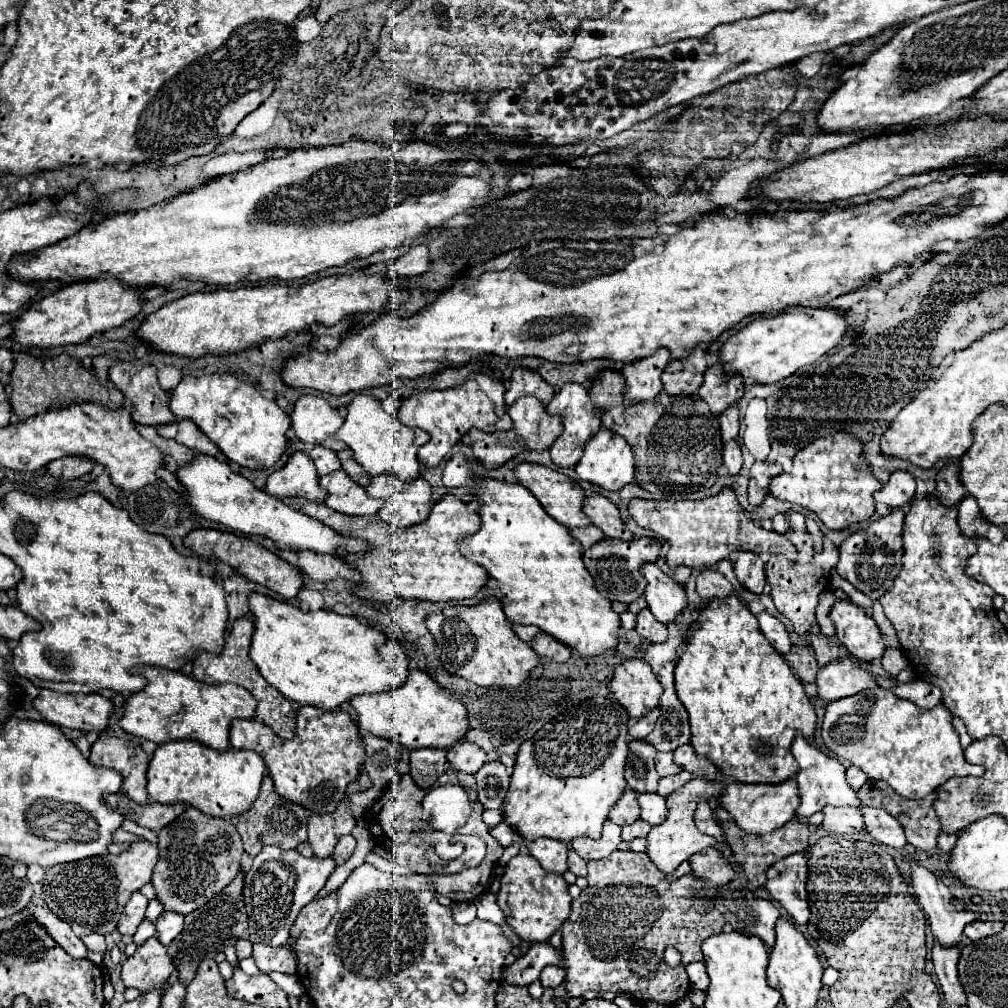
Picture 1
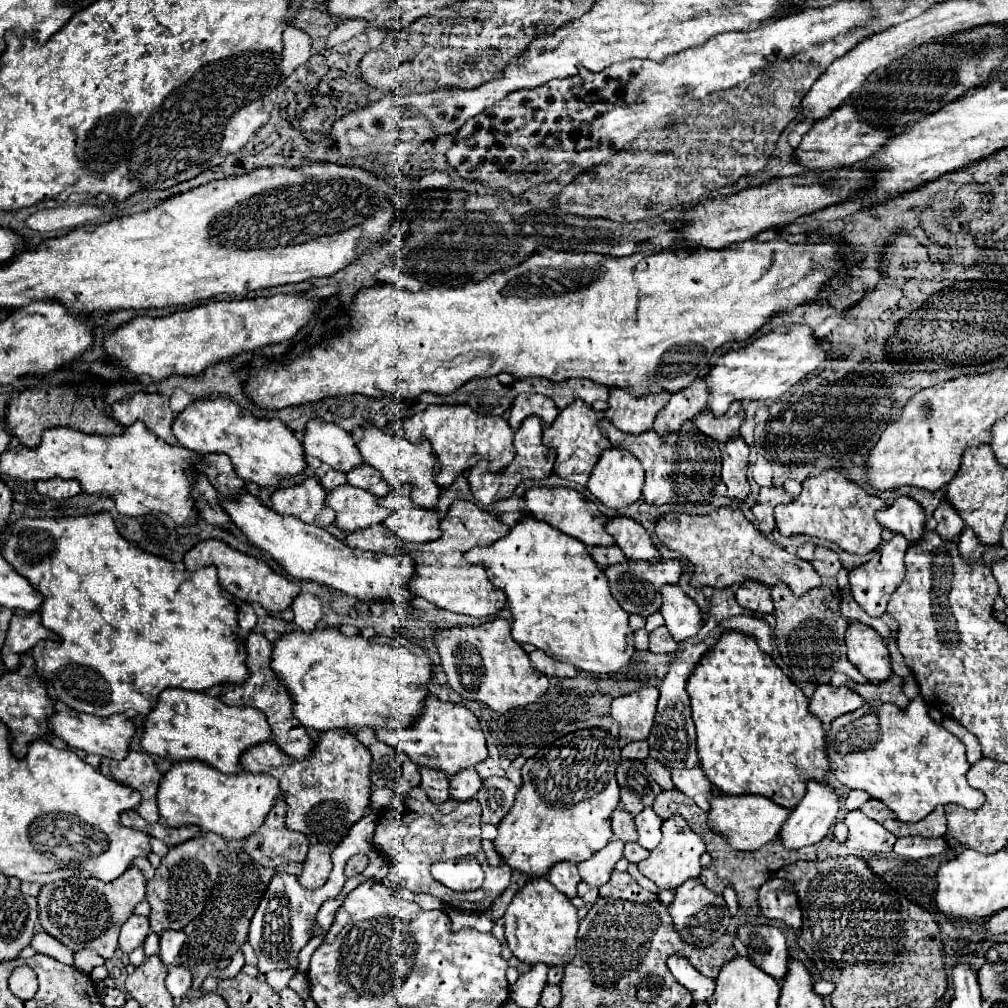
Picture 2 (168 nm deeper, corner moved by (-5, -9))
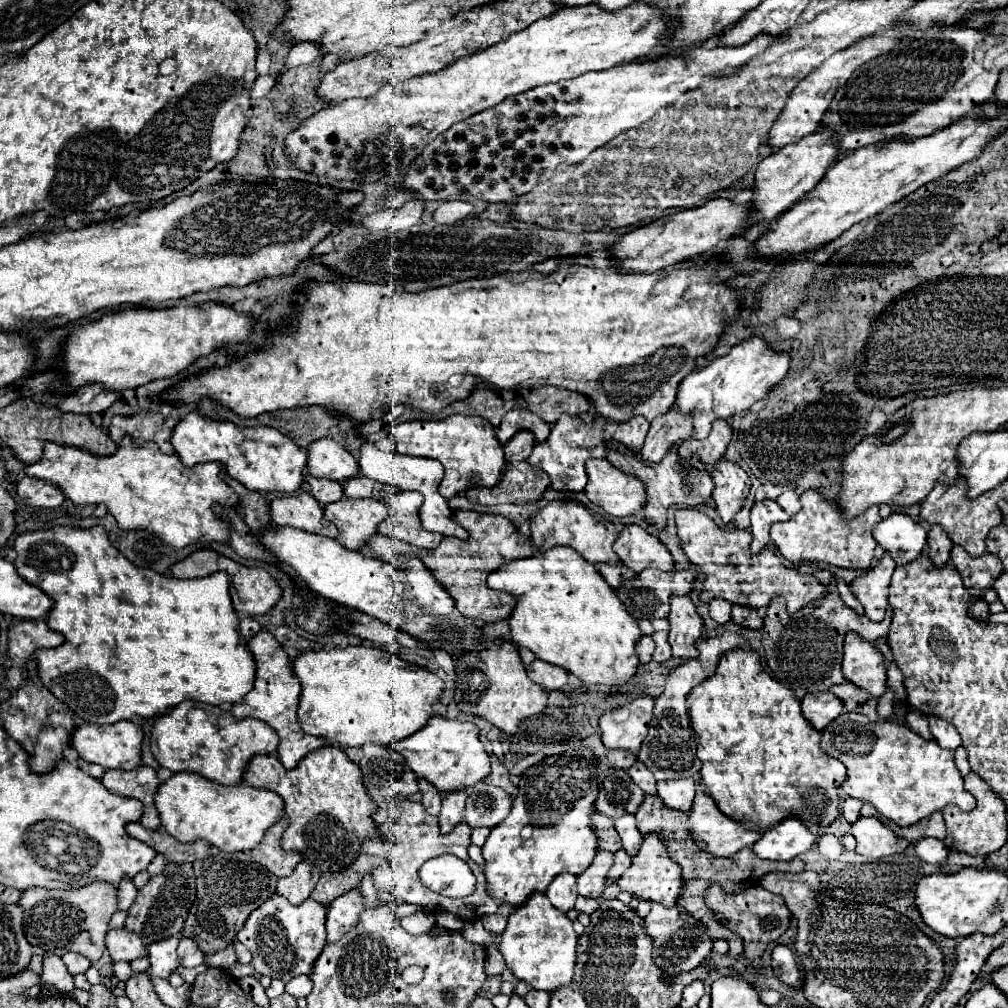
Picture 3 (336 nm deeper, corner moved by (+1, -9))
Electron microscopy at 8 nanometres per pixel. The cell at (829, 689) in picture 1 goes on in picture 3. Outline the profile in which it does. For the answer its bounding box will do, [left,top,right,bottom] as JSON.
[801,692,843,732]

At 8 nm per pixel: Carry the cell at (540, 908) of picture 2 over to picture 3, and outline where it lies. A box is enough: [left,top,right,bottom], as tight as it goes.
[499,894,577,992]

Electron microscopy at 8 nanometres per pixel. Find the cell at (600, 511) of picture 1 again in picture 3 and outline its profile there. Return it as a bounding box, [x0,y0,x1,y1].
[613,524,675,574]

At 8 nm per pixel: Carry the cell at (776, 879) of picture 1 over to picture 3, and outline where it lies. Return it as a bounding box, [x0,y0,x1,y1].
[703,886,791,968]

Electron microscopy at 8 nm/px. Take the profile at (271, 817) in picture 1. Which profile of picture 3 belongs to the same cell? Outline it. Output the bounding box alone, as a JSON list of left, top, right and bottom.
[253,820,301,878]

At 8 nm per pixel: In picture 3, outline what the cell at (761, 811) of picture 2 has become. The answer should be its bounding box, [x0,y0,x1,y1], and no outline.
[689,794,761,858]

